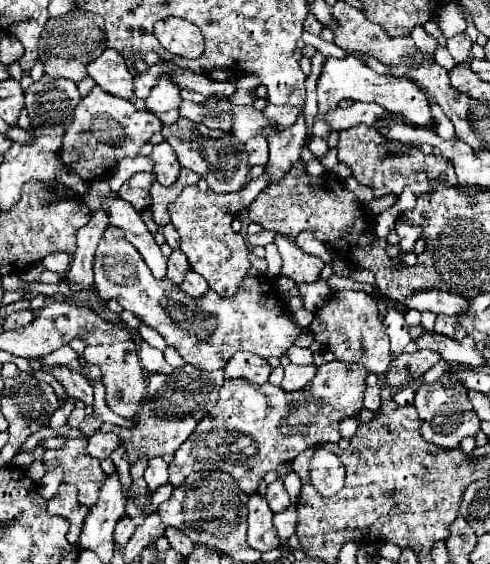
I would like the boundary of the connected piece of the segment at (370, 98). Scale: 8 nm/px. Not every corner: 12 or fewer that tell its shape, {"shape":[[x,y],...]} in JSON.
{"shape":[[356,56],[326,58],[318,76],[314,136],[340,100],[376,102],[428,124],[420,88],[380,76]]}

